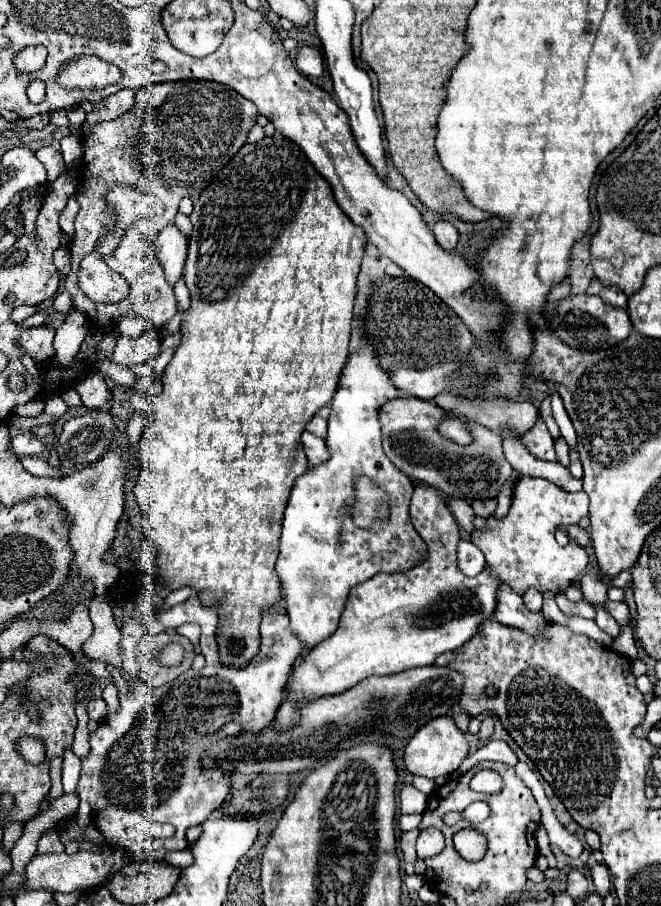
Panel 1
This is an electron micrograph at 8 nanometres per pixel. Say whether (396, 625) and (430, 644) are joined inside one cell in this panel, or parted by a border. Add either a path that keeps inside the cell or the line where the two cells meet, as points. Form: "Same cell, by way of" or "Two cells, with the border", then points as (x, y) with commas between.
Same cell, by way of (415, 639)

